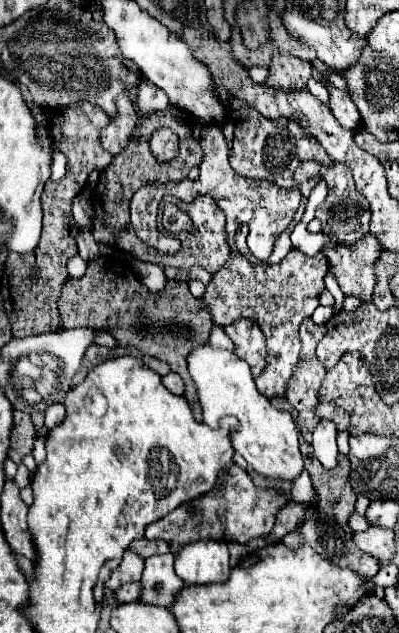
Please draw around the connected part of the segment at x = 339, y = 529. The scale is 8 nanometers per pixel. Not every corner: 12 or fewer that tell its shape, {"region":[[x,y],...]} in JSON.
{"region":[[301,441],[317,503],[281,543],[309,543],[337,565],[373,577],[379,561],[361,551],[347,525],[357,493],[349,459],[323,469]]}

